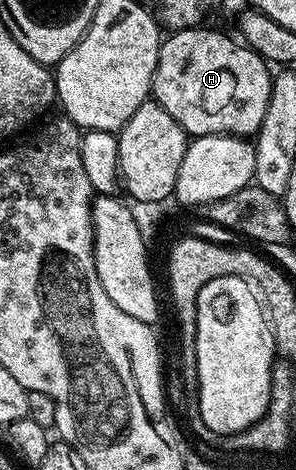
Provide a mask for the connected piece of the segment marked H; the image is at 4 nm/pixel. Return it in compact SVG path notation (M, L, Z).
M200 26L197 28L180 28L172 31L171 36L162 41L159 45L159 57L157 58L157 66L155 67L155 77L151 83L151 91L153 98L165 110L169 110L169 114L173 114L173 118L177 118L177 122L187 131L188 137L194 138L197 136L241 136L244 138L254 137L261 126L261 118L265 118L265 106L269 106L269 94L271 93L271 82L273 79L272 69L269 67L266 60L259 57L259 53L238 39L230 40L223 32L214 32L208 26Z

